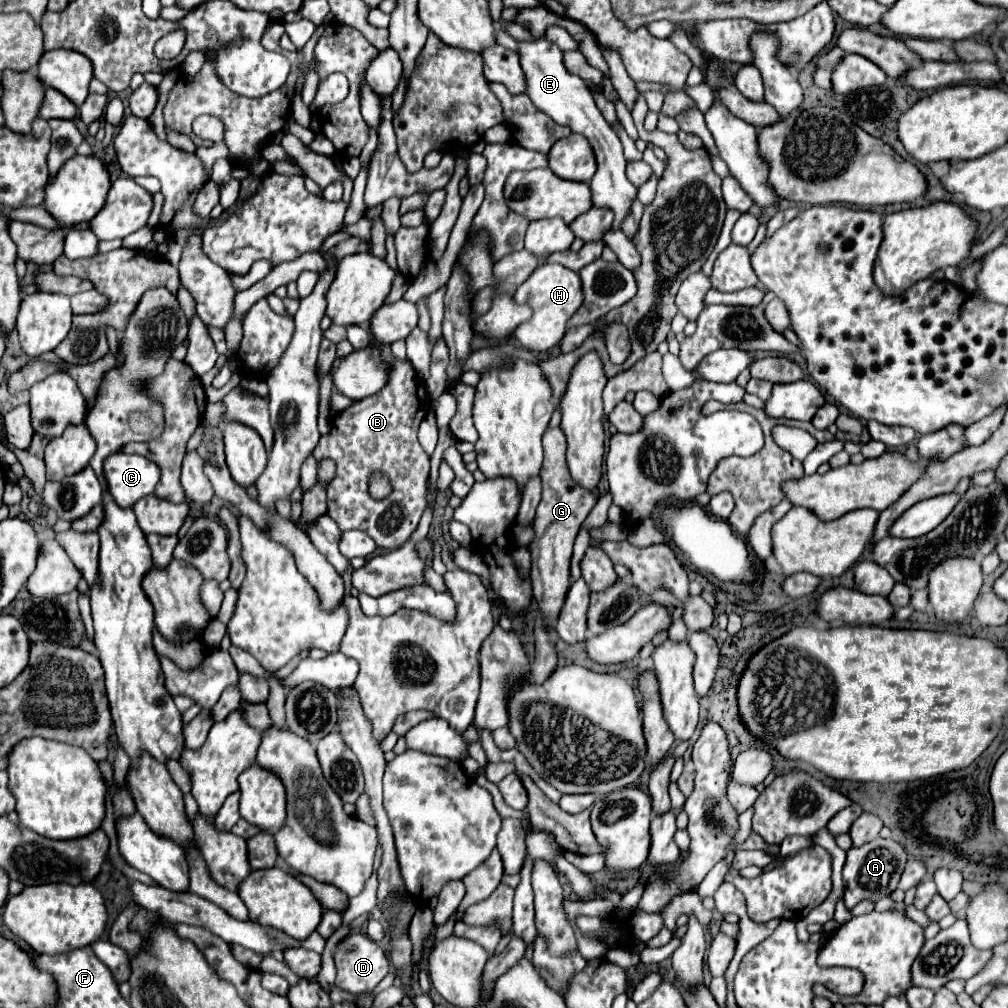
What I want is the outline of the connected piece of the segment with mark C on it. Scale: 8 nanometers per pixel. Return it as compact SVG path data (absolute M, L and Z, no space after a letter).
M114 453L104 461L108 491L120 507L134 507L136 501L154 493L160 469L144 455Z

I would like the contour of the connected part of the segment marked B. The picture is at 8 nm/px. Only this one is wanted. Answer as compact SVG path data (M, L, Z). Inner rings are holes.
M378 345L382 355L392 361L392 373L388 385L340 411L332 419L330 435L324 435L314 449L314 459L332 459L336 463L336 475L326 483L328 515L338 523L342 531L360 529L366 531L378 547L398 549L418 527L418 521L426 509L426 479L430 473L428 455L418 443L418 425L430 409L424 381L416 371L402 361L396 361L390 347ZM382 473L396 485L396 493L384 499L370 495L370 475Z

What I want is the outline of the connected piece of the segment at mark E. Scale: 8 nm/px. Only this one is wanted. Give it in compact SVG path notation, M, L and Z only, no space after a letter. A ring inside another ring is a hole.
M538 37L530 43L518 41L516 53L520 57L524 81L528 83L526 95L530 95L532 103L538 109L542 109L544 113L548 113L558 125L568 125L574 133L582 133L590 141L596 161L598 161L598 171L590 181L592 201L594 201L594 207L610 209L614 213L612 231L618 231L632 207L632 199L636 199L636 195L638 195L638 189L626 177L626 159L624 159L622 143L620 143L618 135L606 123L606 119L600 115L600 109L596 107L594 97L592 97L590 89L586 87L584 79L566 71L564 55L554 43L546 41L546 37Z

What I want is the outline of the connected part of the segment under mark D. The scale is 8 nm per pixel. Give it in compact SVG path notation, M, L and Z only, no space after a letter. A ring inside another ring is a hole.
M350 933L334 953L336 987L356 995L372 991L390 971L384 949L366 935Z

